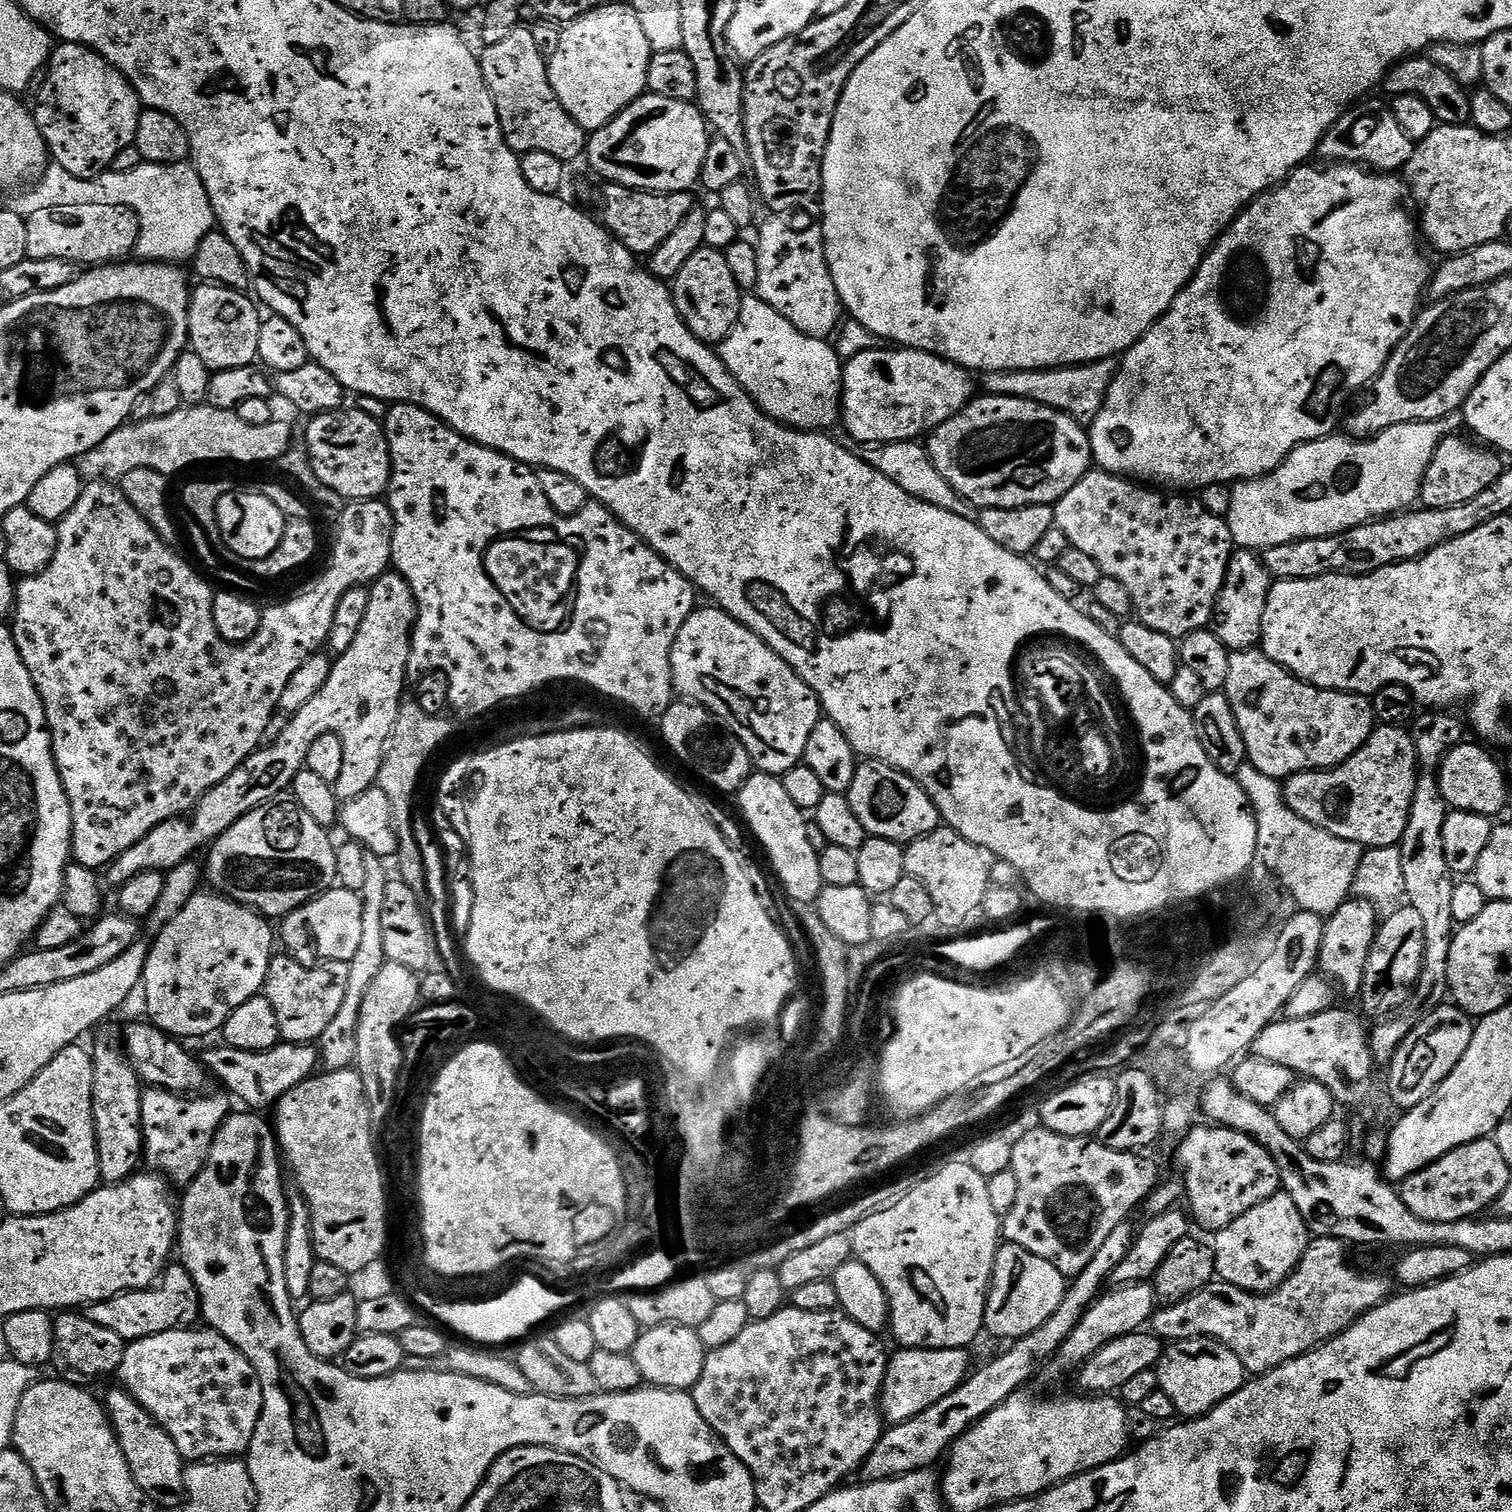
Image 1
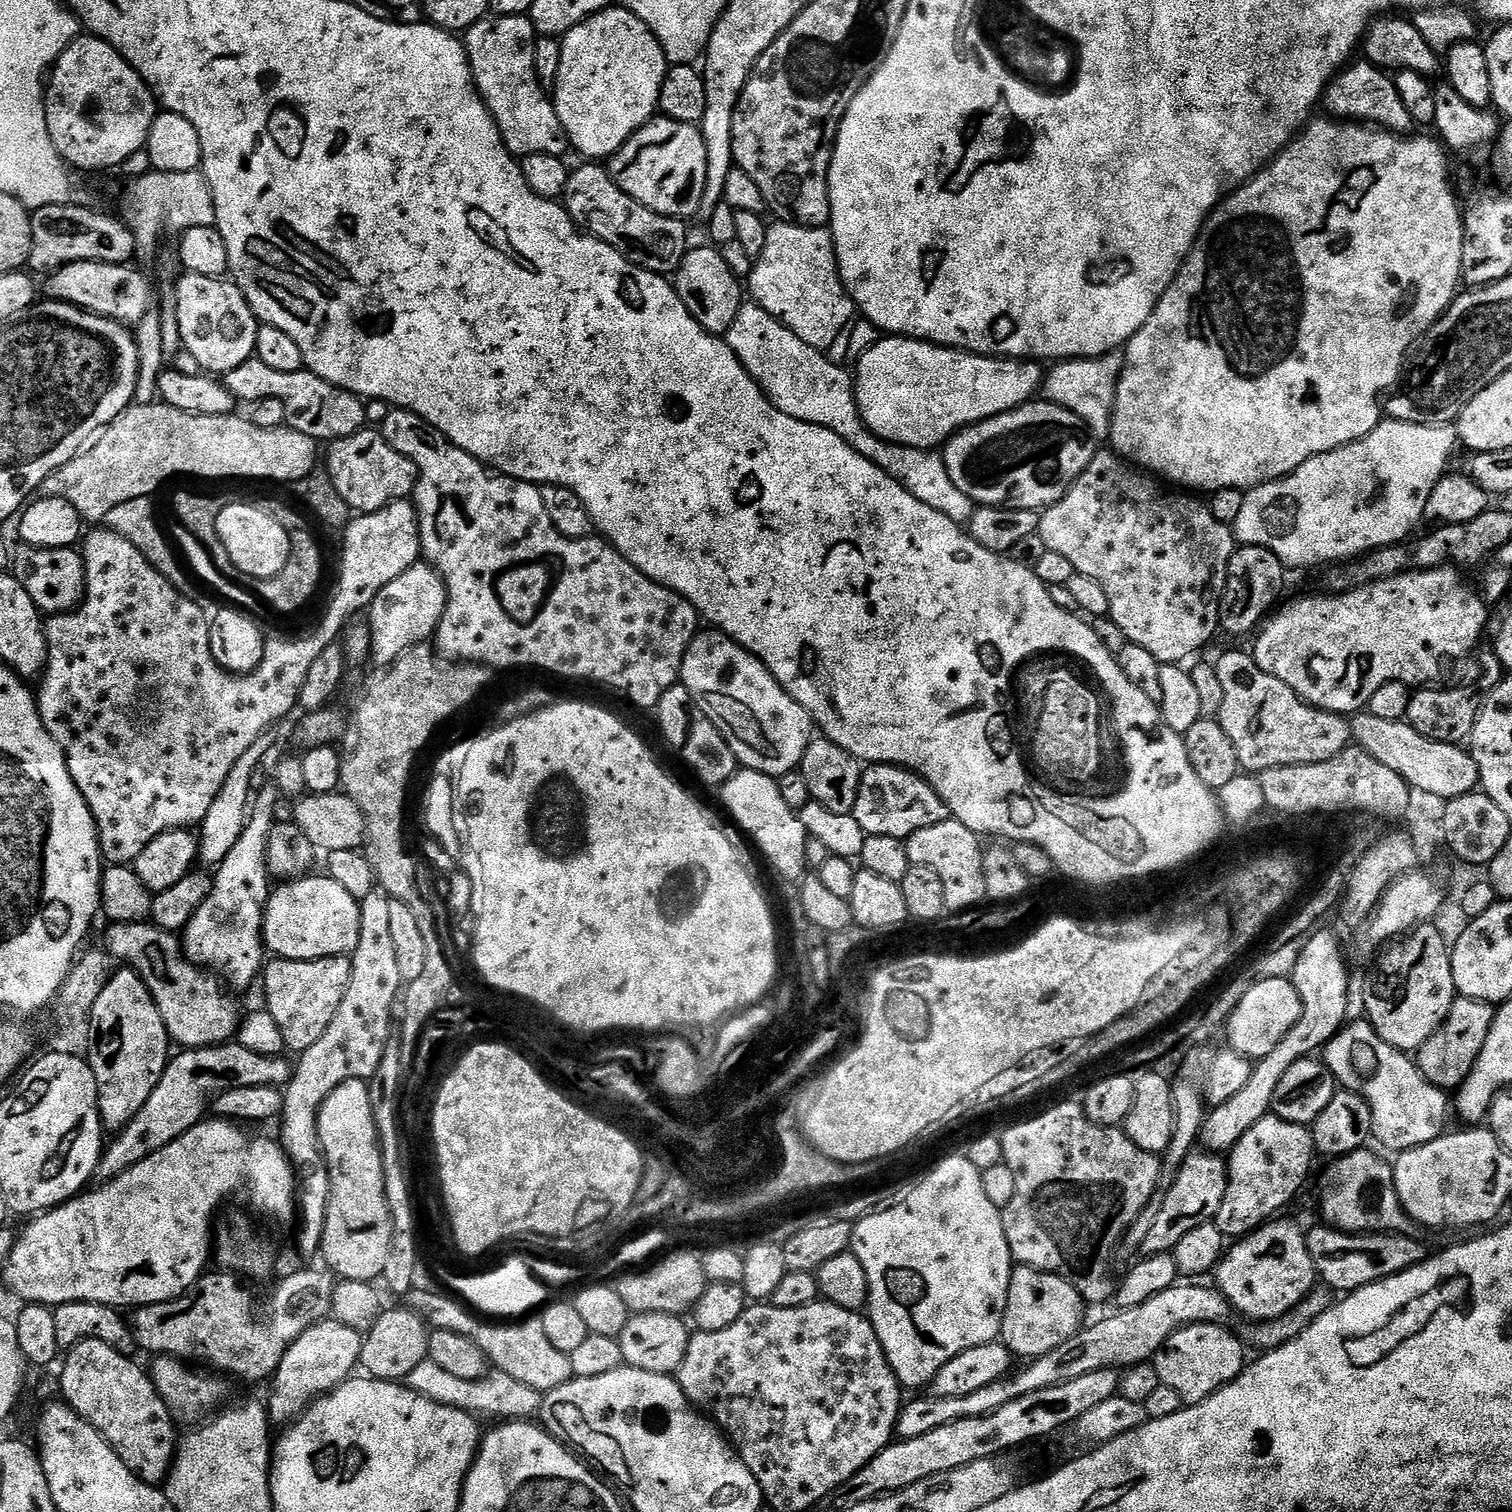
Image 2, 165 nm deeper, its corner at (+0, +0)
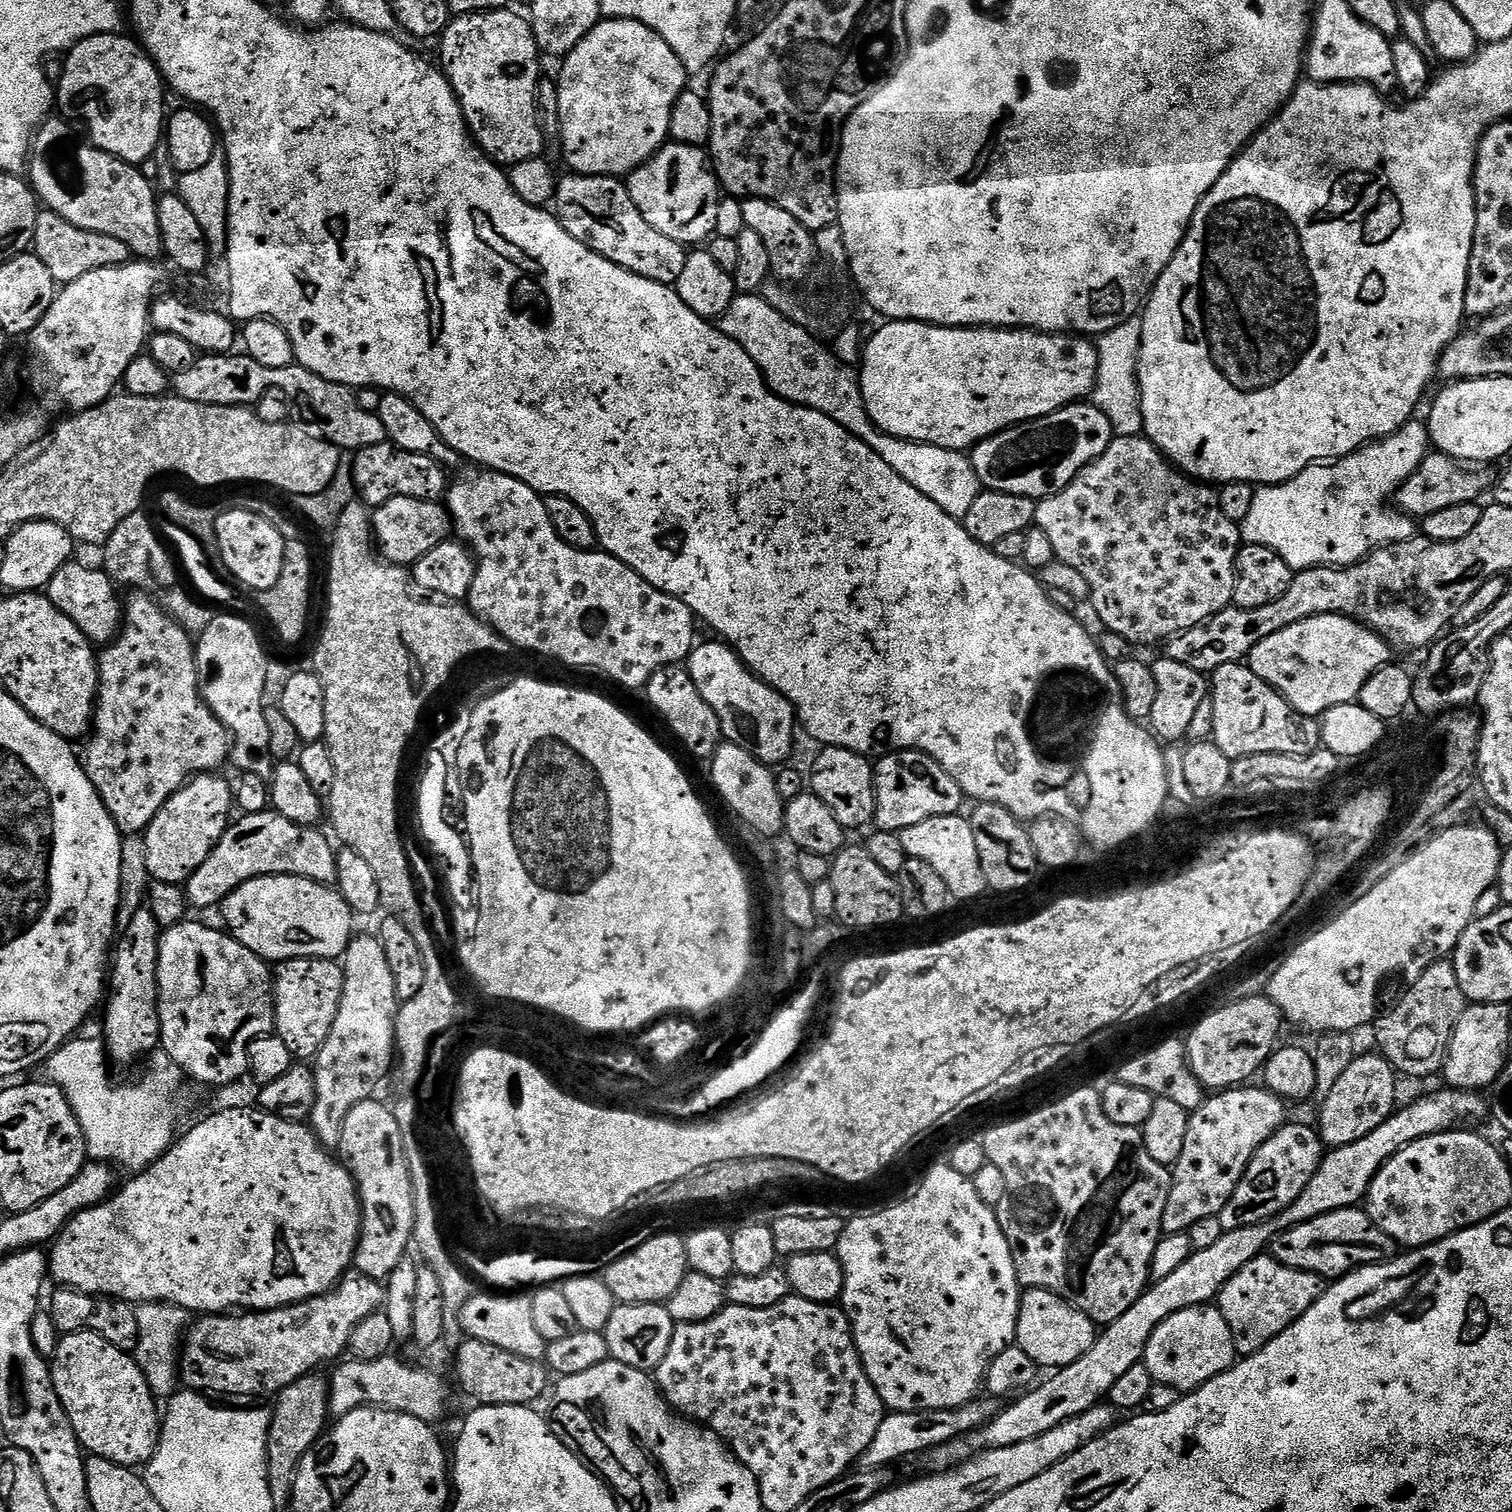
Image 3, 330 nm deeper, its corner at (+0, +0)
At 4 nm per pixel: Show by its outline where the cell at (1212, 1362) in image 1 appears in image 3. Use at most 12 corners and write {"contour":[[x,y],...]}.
{"contour":[[1219,1307],[1178,1310],[1142,1363],[1187,1394],[1237,1363]]}

